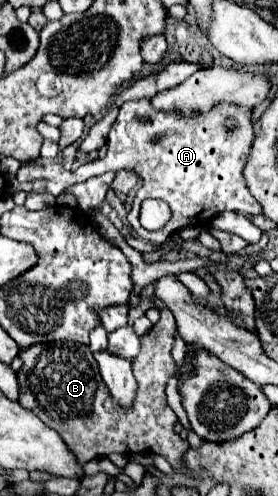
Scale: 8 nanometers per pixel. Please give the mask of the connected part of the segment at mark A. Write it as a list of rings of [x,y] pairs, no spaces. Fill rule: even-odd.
[[[148,98],[140,102],[124,102],[108,134],[108,152],[104,158],[86,162],[78,170],[66,170],[60,162],[36,162],[20,166],[16,180],[30,182],[36,178],[46,178],[48,192],[60,196],[60,192],[70,184],[84,182],[108,171],[132,168],[144,184],[132,202],[128,222],[138,238],[150,244],[160,244],[176,230],[186,226],[204,226],[224,210],[252,216],[262,214],[262,206],[250,194],[244,180],[244,166],[250,158],[250,148],[254,142],[250,114],[252,112],[248,112],[248,108],[224,104],[224,108],[214,108],[208,116],[180,120],[176,116],[164,116],[164,112],[152,112]],[[146,198],[160,198],[172,210],[168,224],[156,232],[144,230],[138,222],[140,204]]]

